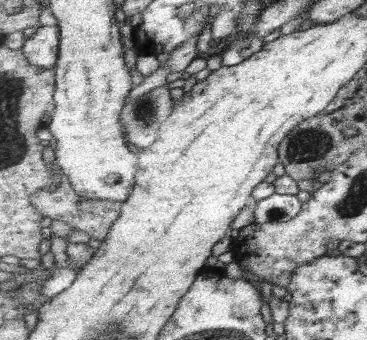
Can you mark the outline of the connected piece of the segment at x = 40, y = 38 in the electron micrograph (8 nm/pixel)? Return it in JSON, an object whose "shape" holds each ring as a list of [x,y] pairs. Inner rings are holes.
{"shape":[[[57,24],[39,27],[24,41],[21,49],[31,64],[44,69],[53,69],[58,63],[60,28]]]}

